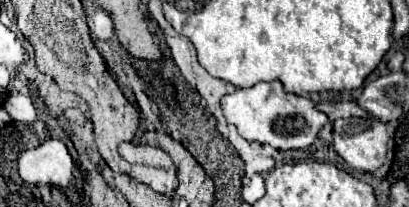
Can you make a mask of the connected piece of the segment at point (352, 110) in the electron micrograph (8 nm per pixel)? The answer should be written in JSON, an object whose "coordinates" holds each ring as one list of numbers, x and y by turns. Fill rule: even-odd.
{"coordinates":[[341,101,335,103,335,111,329,113,328,118,333,122,337,118,365,117,365,109,357,105,357,101]]}

